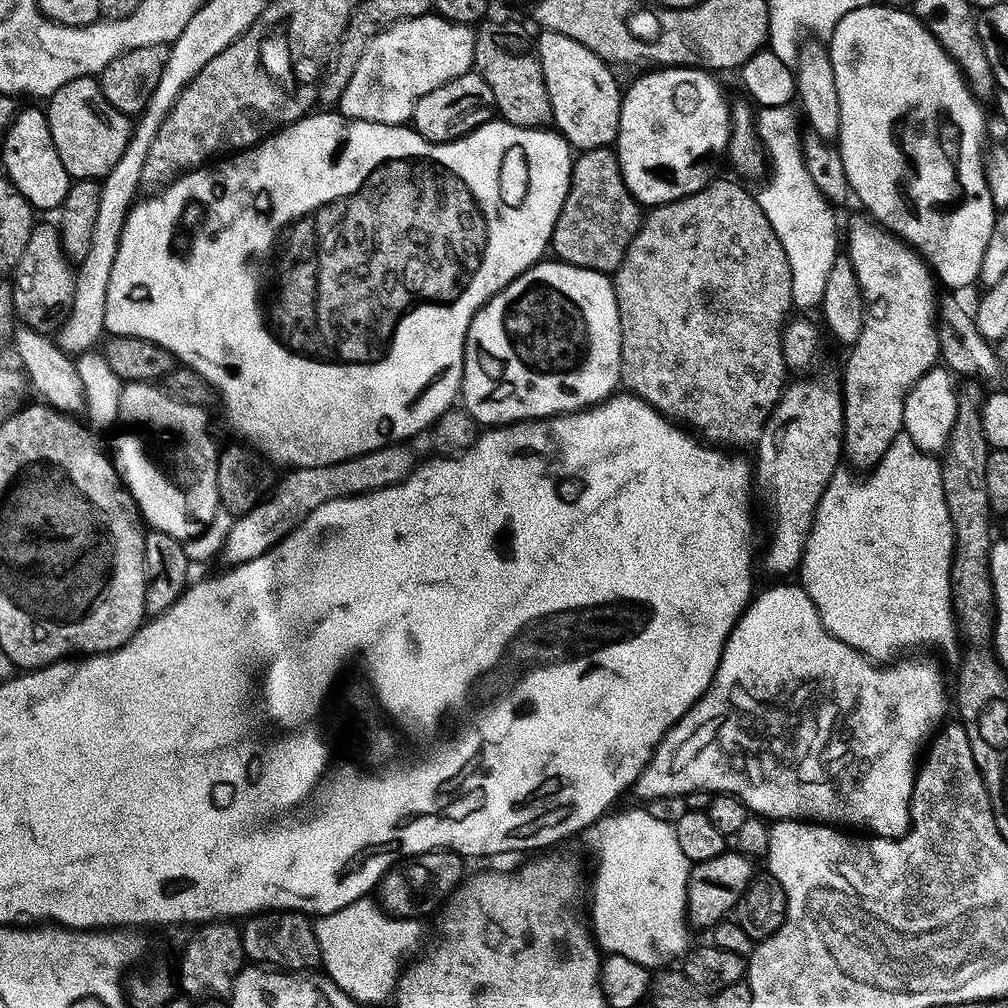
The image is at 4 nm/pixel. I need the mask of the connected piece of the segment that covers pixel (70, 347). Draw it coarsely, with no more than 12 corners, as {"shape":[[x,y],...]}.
{"shape":[[99,196],[89,253],[57,345],[84,355],[105,333],[110,270],[129,207]]}

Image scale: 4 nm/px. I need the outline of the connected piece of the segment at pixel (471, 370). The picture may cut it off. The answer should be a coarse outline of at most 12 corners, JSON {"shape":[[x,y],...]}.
{"shape":[[544,258],[476,311],[460,396],[481,426],[617,391],[603,272]]}

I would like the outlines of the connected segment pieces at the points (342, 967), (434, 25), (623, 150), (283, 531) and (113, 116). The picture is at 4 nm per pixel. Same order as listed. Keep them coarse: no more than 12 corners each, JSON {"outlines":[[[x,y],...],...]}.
{"outlines":[[[375,899],[317,919],[322,968],[357,1005],[395,993],[415,919]],[[435,14],[368,43],[339,111],[407,125],[473,71],[476,32]],[[711,71],[623,93],[614,151],[641,206],[712,183],[732,113]],[[393,442],[337,464],[292,468],[226,534],[225,565],[266,554],[318,506],[402,484]],[[83,76],[47,97],[73,181],[125,159],[134,124]]]}

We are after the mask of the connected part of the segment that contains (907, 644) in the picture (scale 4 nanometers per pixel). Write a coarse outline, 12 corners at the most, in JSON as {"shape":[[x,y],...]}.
{"shape":[[933,453],[818,502],[798,582],[873,662],[956,648]]}

